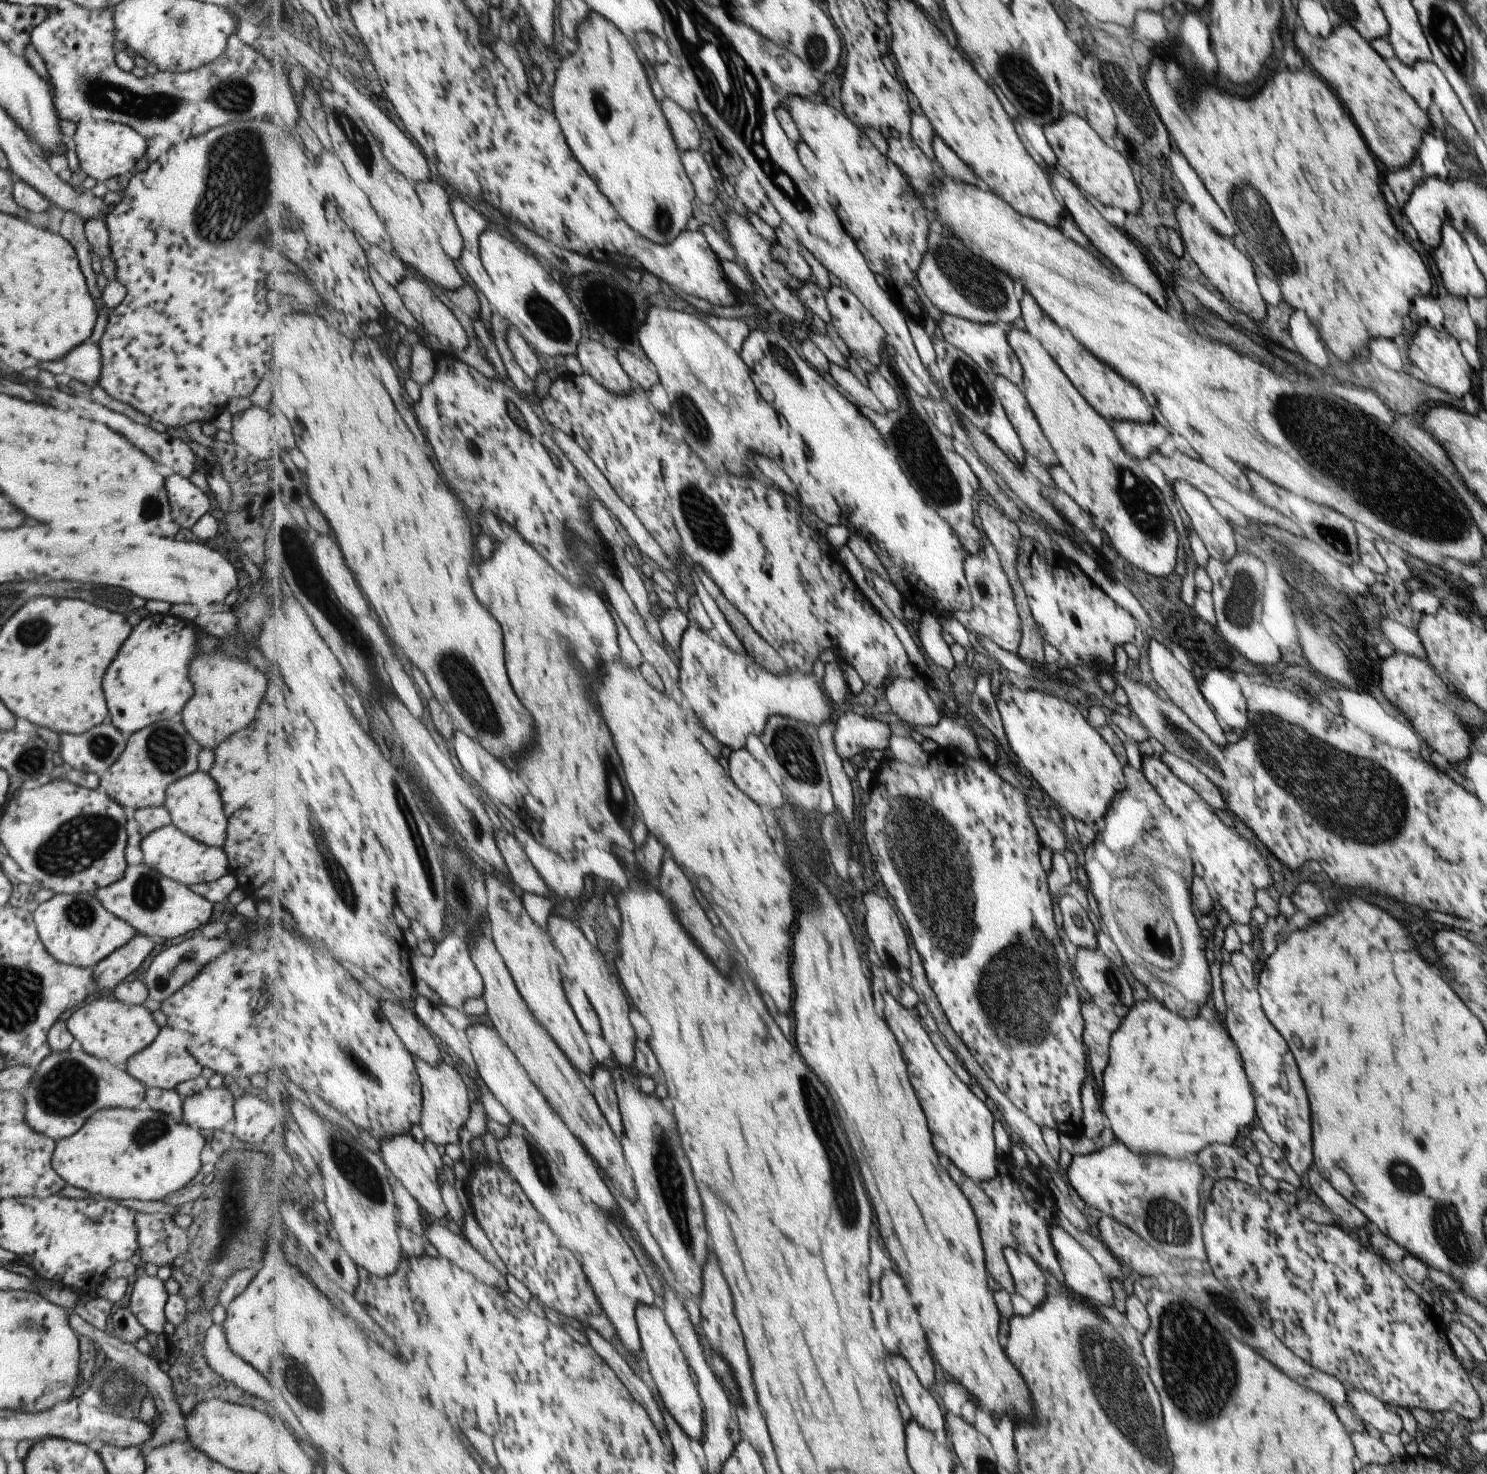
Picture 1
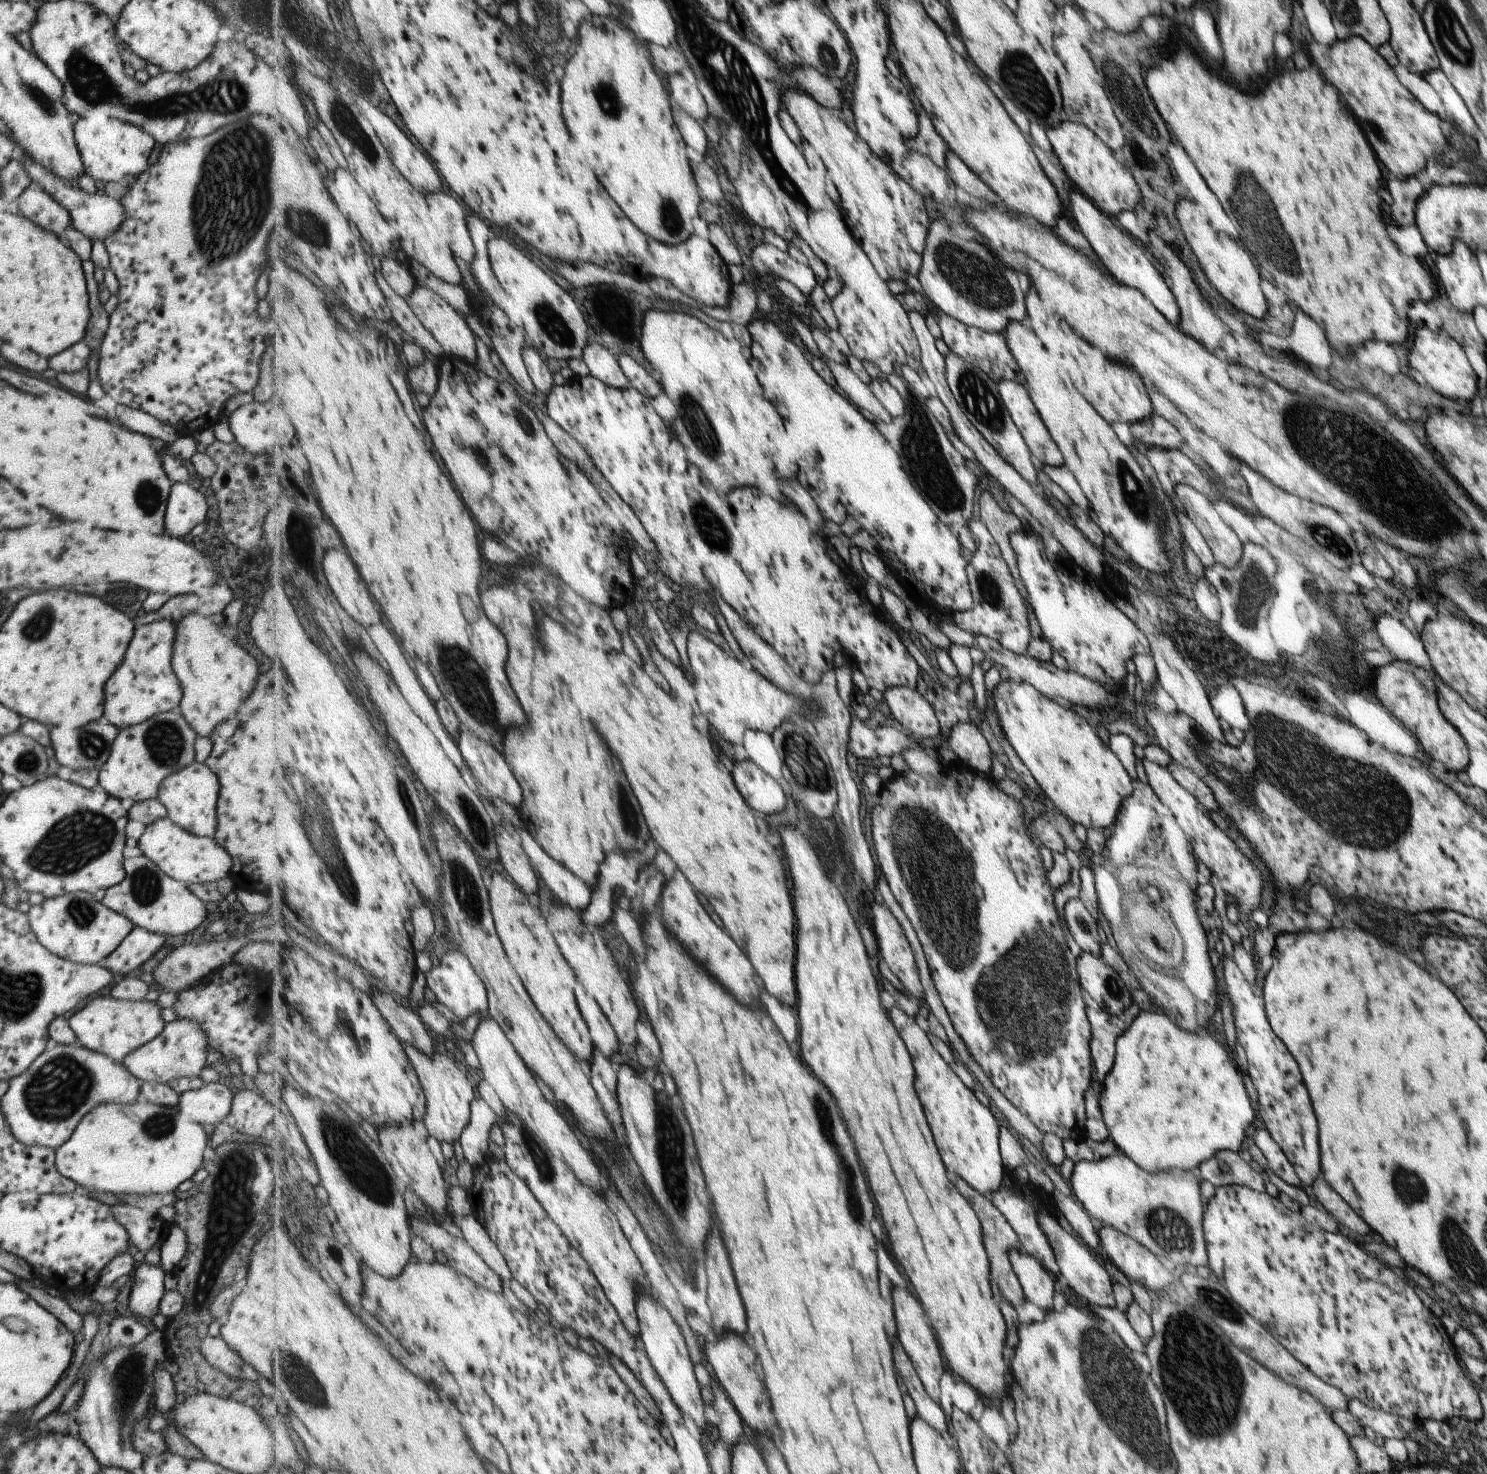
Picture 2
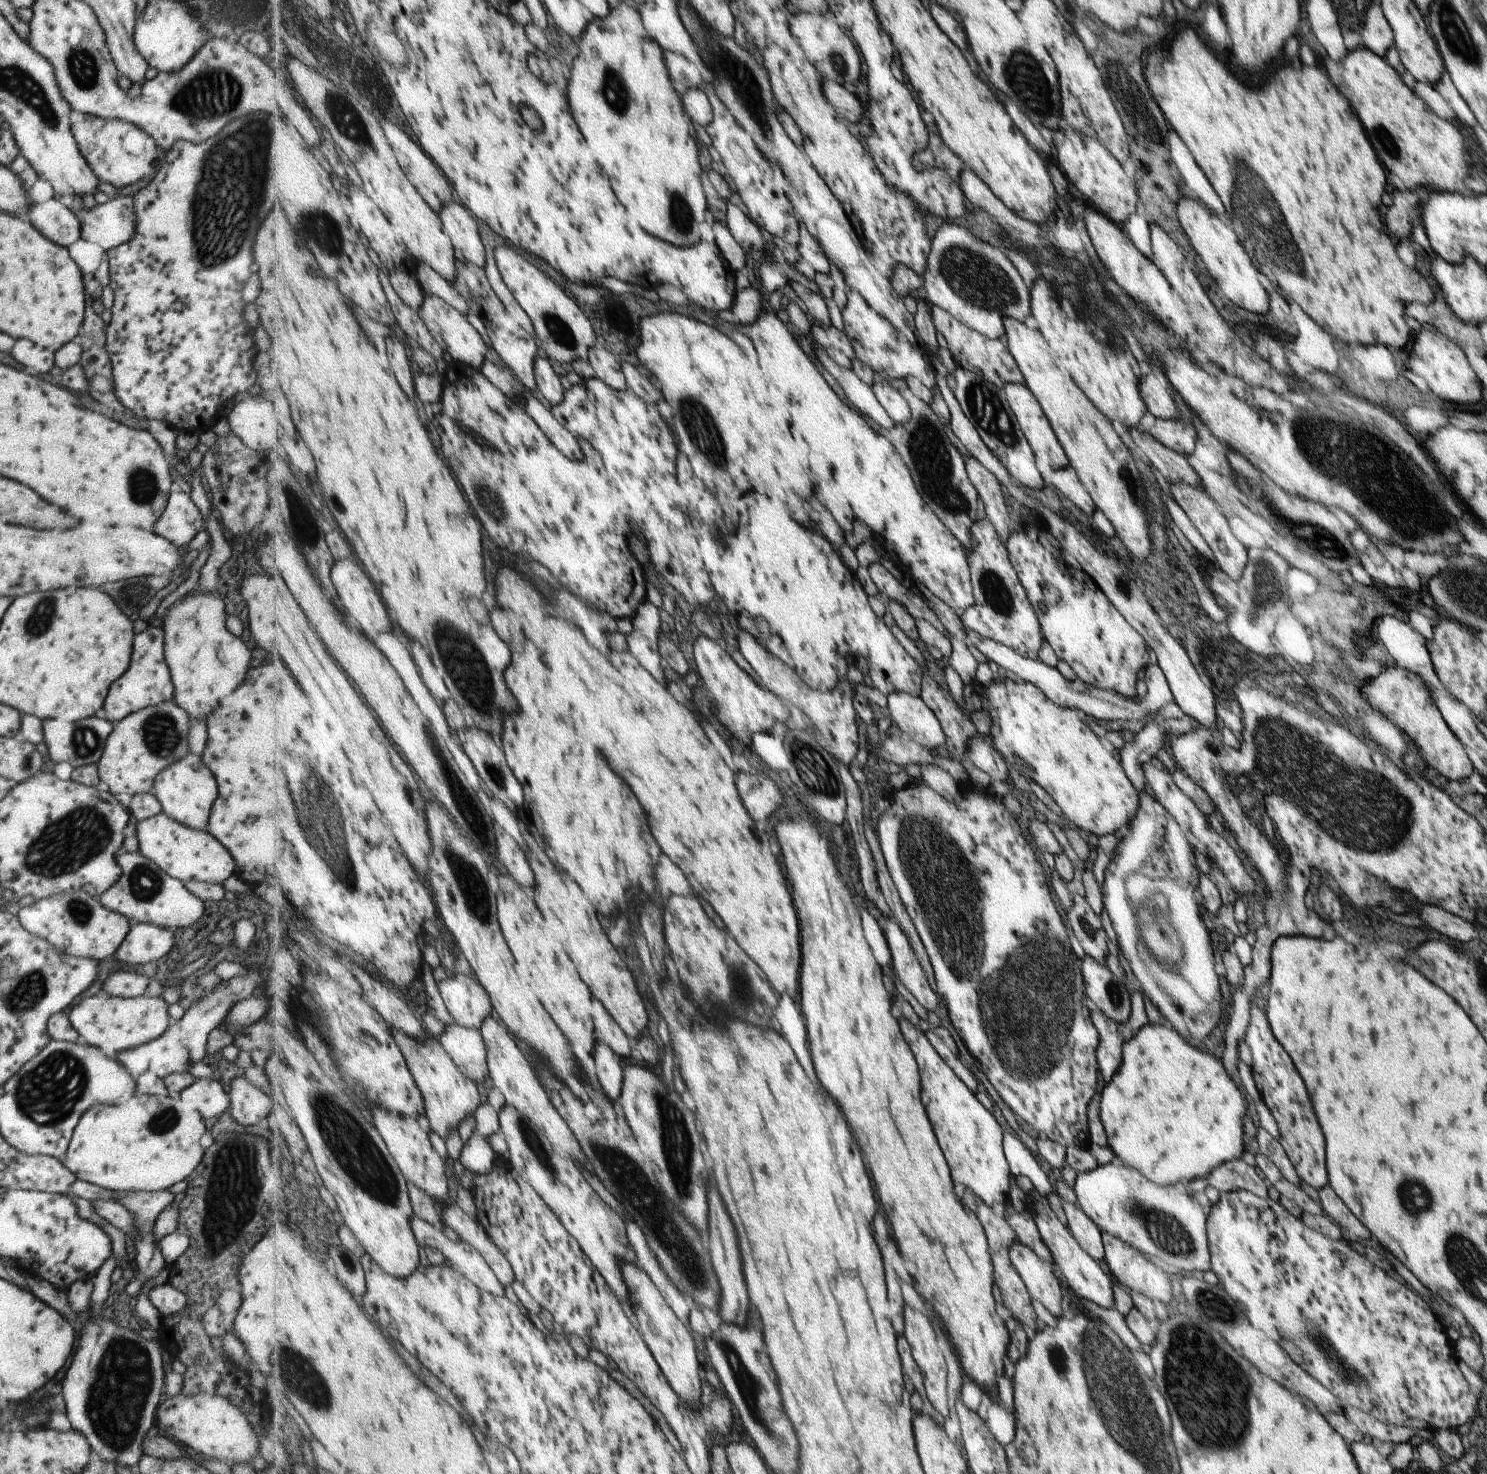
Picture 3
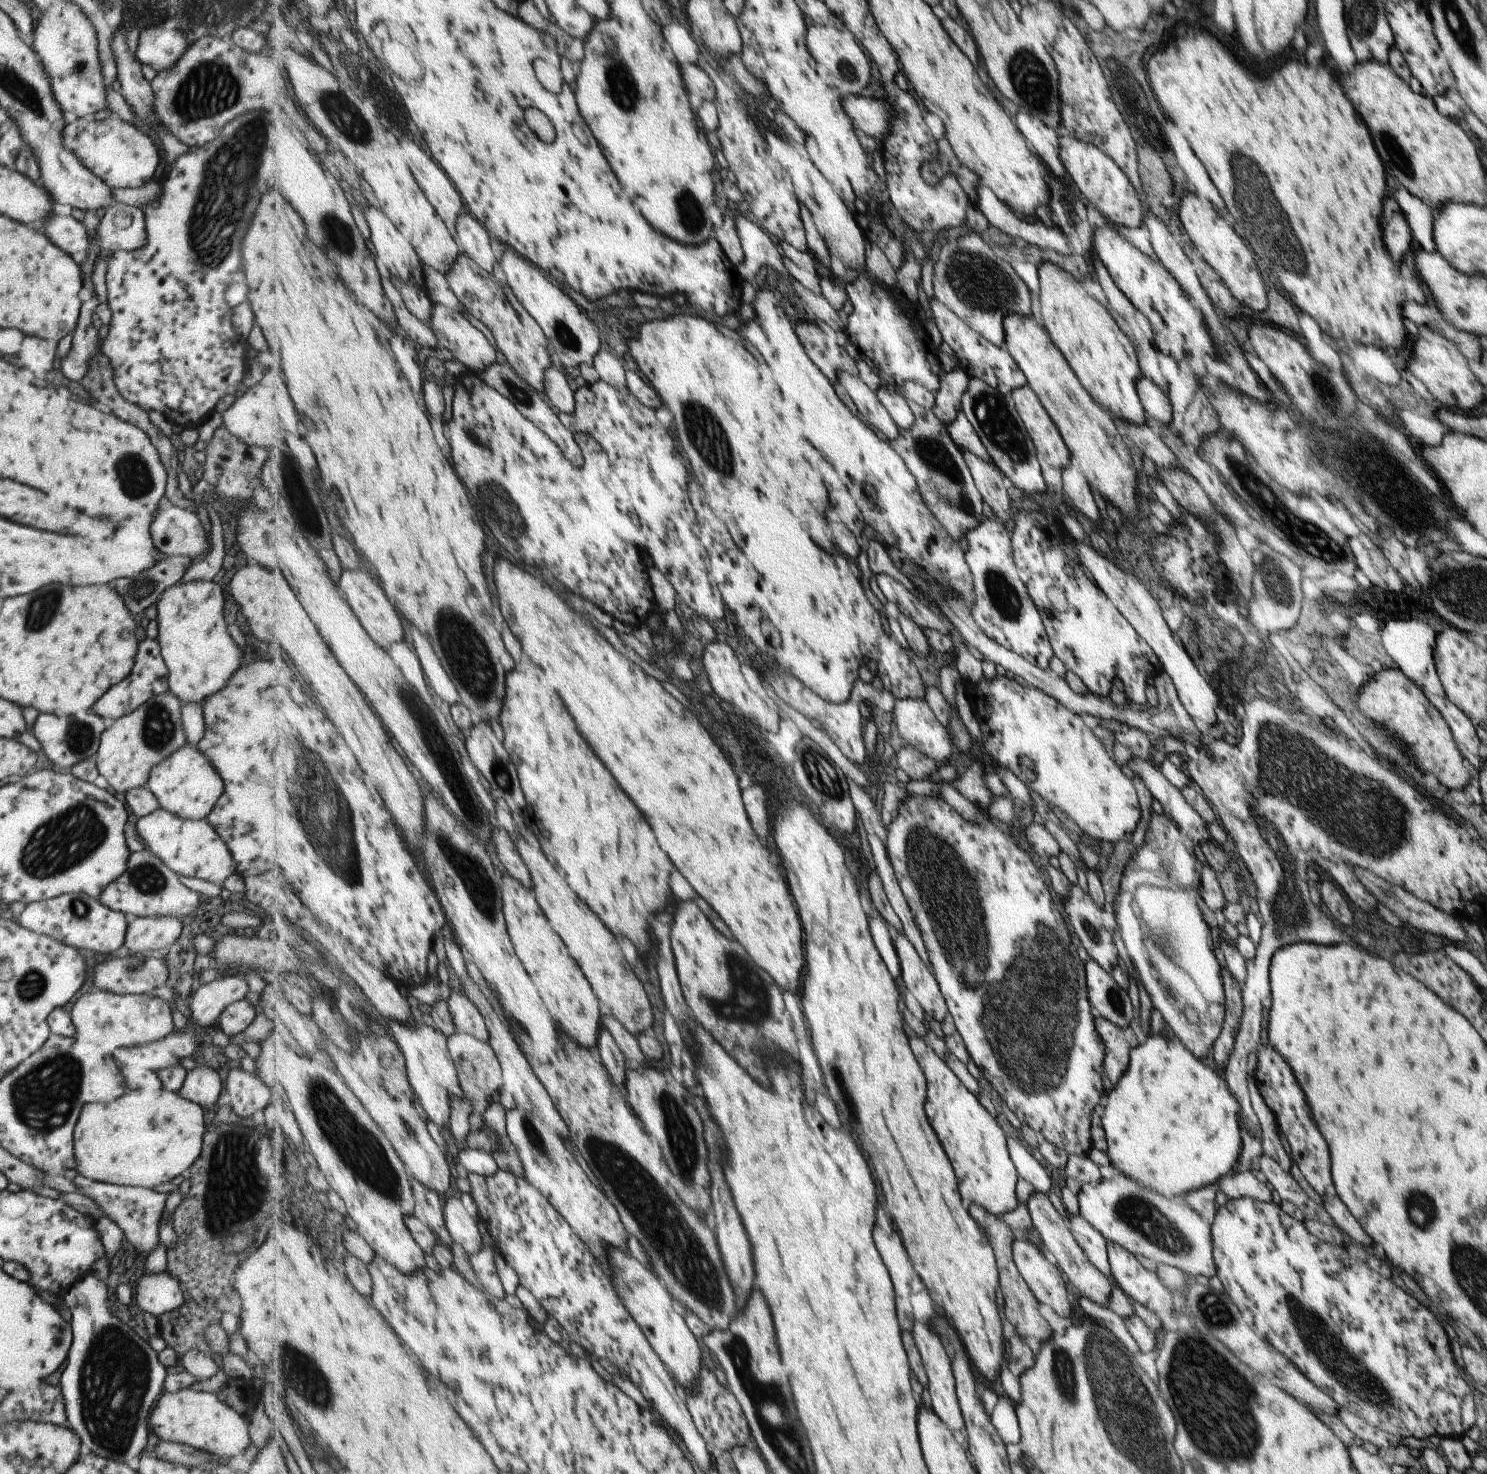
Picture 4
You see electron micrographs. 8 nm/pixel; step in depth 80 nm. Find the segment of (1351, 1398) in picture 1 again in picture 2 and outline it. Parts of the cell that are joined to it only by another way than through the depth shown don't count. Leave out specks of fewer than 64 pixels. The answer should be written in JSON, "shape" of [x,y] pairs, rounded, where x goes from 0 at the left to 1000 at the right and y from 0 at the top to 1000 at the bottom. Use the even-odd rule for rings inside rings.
{"shape":[[[911,949],[906,950],[905,957],[912,962],[914,967],[921,969],[931,976],[941,976],[942,978],[952,970],[957,971],[954,965],[927,956],[922,956]]]}

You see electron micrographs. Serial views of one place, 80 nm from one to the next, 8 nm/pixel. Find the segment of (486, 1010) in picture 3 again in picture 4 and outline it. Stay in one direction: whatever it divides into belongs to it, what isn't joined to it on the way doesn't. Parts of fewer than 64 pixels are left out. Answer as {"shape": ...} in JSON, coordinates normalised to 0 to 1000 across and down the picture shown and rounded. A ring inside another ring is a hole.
{"shape":[[[313,672],[303,674],[301,682],[307,699],[314,701],[327,708],[330,707],[330,700],[326,690]]]}

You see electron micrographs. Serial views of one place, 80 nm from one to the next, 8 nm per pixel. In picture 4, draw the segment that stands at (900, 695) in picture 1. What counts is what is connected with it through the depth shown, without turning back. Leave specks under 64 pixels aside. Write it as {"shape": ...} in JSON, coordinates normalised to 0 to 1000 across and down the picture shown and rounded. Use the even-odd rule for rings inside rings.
{"shape":[[[603,474],[601,482],[601,488],[609,505],[616,507],[617,509],[626,514],[629,518],[637,518],[636,516],[641,513],[640,502],[636,494],[629,487],[629,484],[622,474]]]}

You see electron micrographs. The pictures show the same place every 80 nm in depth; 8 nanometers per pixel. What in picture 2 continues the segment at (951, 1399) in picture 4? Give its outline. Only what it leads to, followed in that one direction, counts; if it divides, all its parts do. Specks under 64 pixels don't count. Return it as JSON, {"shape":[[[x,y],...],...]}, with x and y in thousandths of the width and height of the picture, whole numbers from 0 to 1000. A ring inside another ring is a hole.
{"shape":[[[603,874],[602,875],[602,889],[603,889],[603,896],[605,896],[605,906],[606,906],[606,910],[607,913],[610,915],[611,920],[622,940],[622,943],[625,945],[625,947],[631,953],[631,944],[633,940],[631,939],[631,935],[634,933],[636,928],[633,925],[632,915],[629,910],[629,905],[622,894],[622,890],[621,890],[621,886],[618,885],[618,882],[615,879],[613,879],[611,877]]]}

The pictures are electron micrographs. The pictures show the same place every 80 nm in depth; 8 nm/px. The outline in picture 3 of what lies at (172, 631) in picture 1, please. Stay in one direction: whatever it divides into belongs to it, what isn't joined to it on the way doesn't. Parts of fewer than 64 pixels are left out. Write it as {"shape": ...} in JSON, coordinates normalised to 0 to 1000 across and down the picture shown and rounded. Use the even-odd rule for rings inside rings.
{"shape":[[[99,426],[99,427],[96,427],[96,430],[92,430],[89,433],[89,442],[88,442],[87,453],[81,460],[79,460],[73,465],[73,469],[69,475],[69,480],[68,480],[68,484],[67,484],[69,488],[77,491],[88,484],[94,482],[95,480],[116,475],[117,465],[114,462],[112,452],[110,449],[108,430],[108,427]]]}

